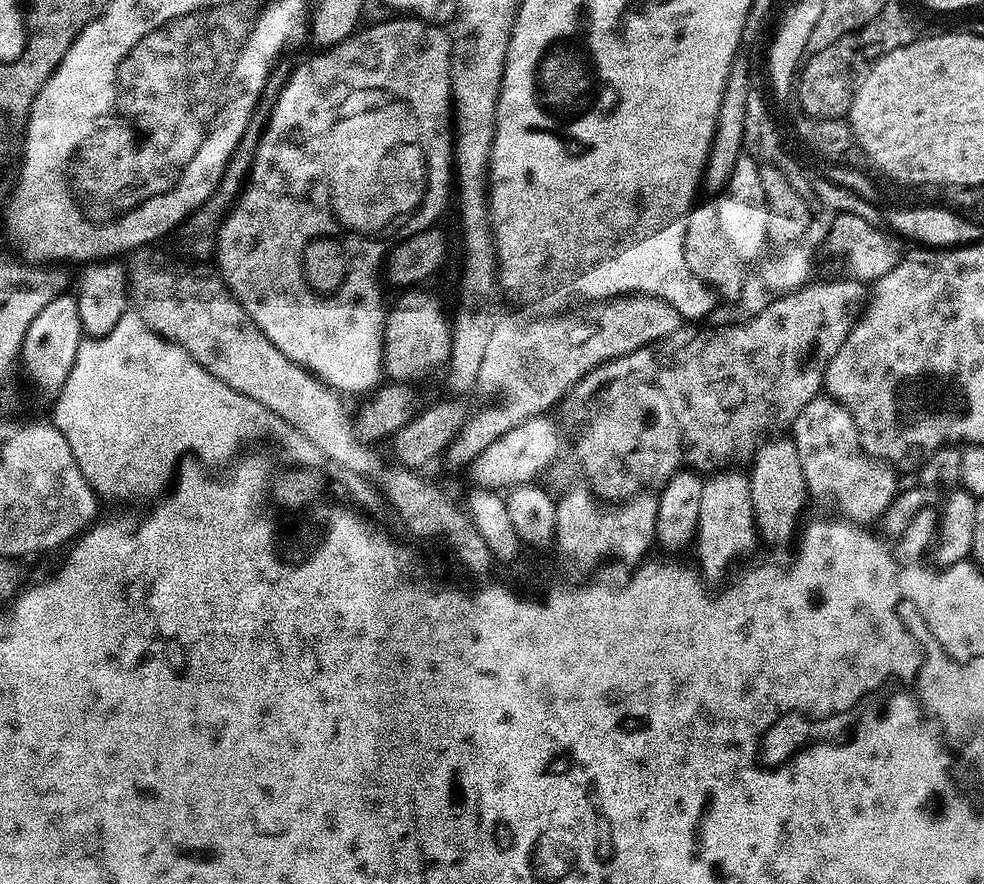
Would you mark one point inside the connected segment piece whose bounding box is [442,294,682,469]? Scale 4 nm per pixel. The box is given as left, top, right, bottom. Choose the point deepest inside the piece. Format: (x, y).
(534, 365)

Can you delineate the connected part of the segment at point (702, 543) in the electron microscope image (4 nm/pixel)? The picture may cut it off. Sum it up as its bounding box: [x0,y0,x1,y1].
[694,470,758,581]

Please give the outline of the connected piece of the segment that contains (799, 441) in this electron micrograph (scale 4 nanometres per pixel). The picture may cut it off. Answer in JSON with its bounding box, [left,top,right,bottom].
[790,394,897,526]

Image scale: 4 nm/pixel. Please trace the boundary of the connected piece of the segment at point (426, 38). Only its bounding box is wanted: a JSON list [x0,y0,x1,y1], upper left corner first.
[214,18,454,397]

